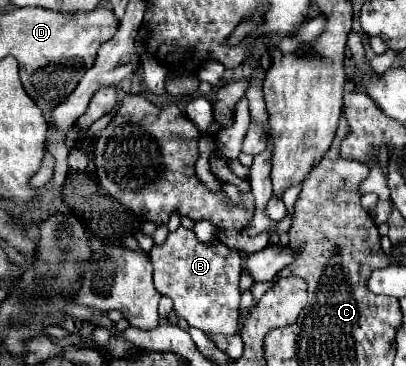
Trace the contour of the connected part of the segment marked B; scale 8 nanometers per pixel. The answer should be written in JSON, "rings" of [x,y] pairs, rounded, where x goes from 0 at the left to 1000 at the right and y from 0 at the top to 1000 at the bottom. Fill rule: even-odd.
{"rings":[[[446,623],[416,634],[401,667],[377,667],[367,705],[382,732],[382,787],[426,820],[436,863],[505,913],[584,913],[594,820],[589,754],[599,738],[594,683],[564,678],[539,656],[505,667],[475,628]]]}

